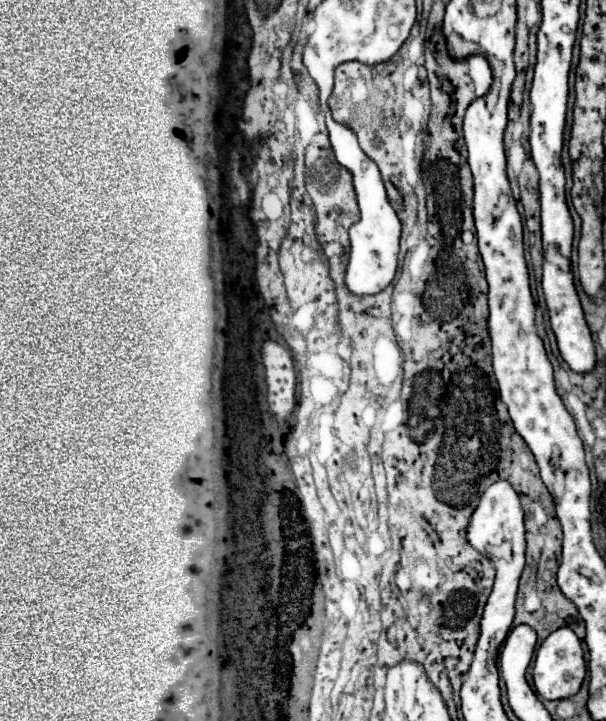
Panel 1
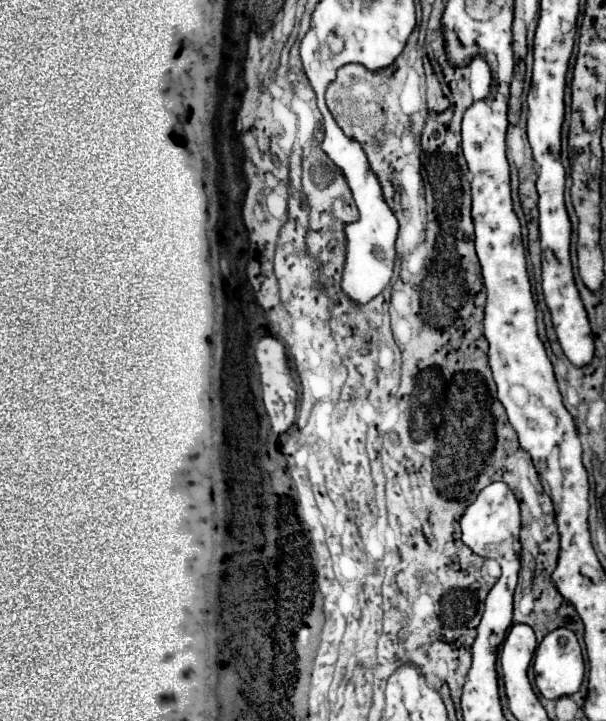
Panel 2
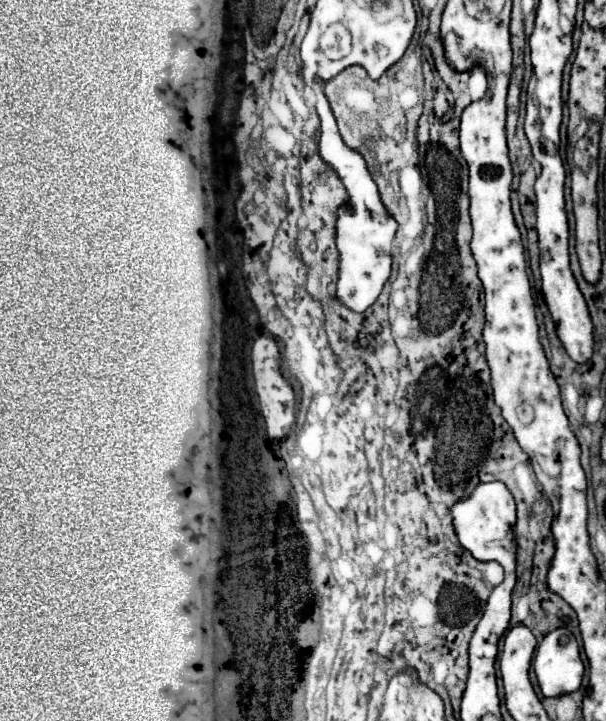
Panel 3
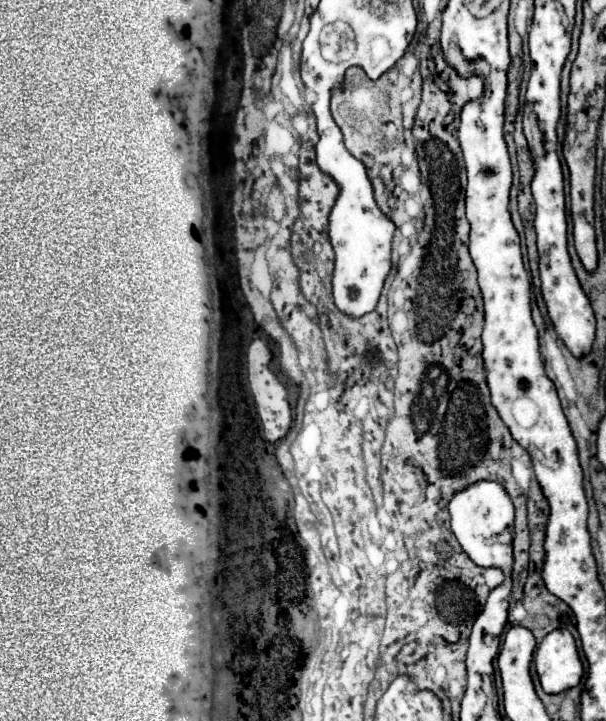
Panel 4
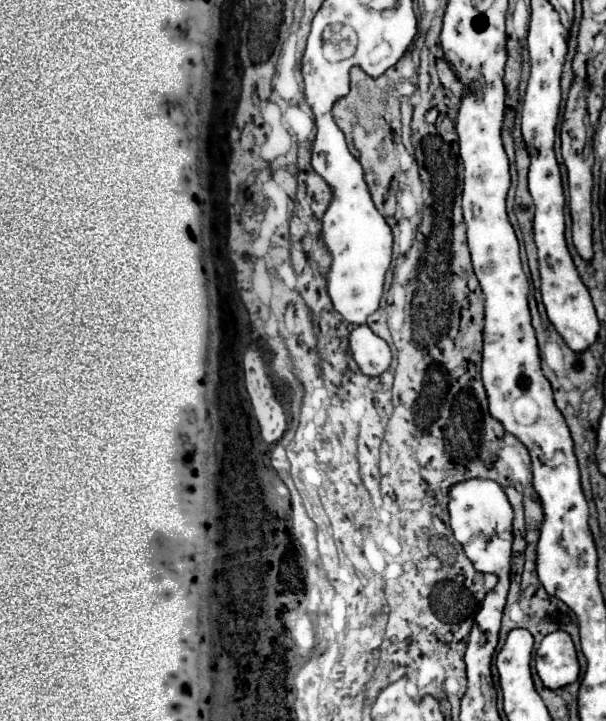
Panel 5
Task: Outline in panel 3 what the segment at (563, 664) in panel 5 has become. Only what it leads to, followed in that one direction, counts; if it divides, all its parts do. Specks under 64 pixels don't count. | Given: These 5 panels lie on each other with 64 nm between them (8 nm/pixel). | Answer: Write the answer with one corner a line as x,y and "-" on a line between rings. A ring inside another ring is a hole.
558,628
558,630
544,636
544,640
536,648
534,672
536,672
536,678
538,678
538,686
540,686
540,690
546,698
570,694
570,692
576,692
580,688
585,667
580,660
578,642
568,628

